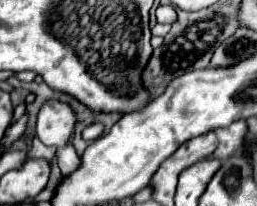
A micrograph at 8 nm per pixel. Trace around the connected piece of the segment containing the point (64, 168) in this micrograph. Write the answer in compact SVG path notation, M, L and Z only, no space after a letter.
M61 145L59 151L57 151L57 157L59 157L59 169L61 169L63 175L69 175L71 171L75 171L81 165L79 155L69 145Z

